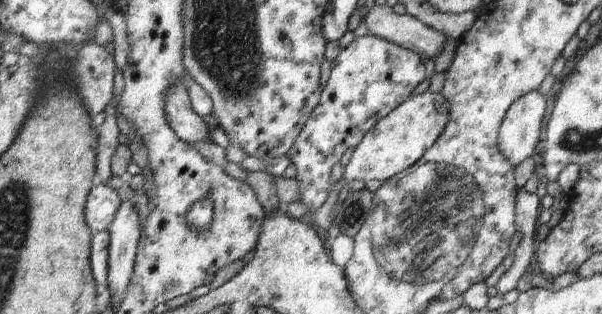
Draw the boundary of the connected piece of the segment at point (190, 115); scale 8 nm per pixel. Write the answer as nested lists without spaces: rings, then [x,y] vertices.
[[[181,82],[169,85],[164,102],[168,124],[179,139],[188,144],[211,142],[206,123],[190,107],[188,91]]]

